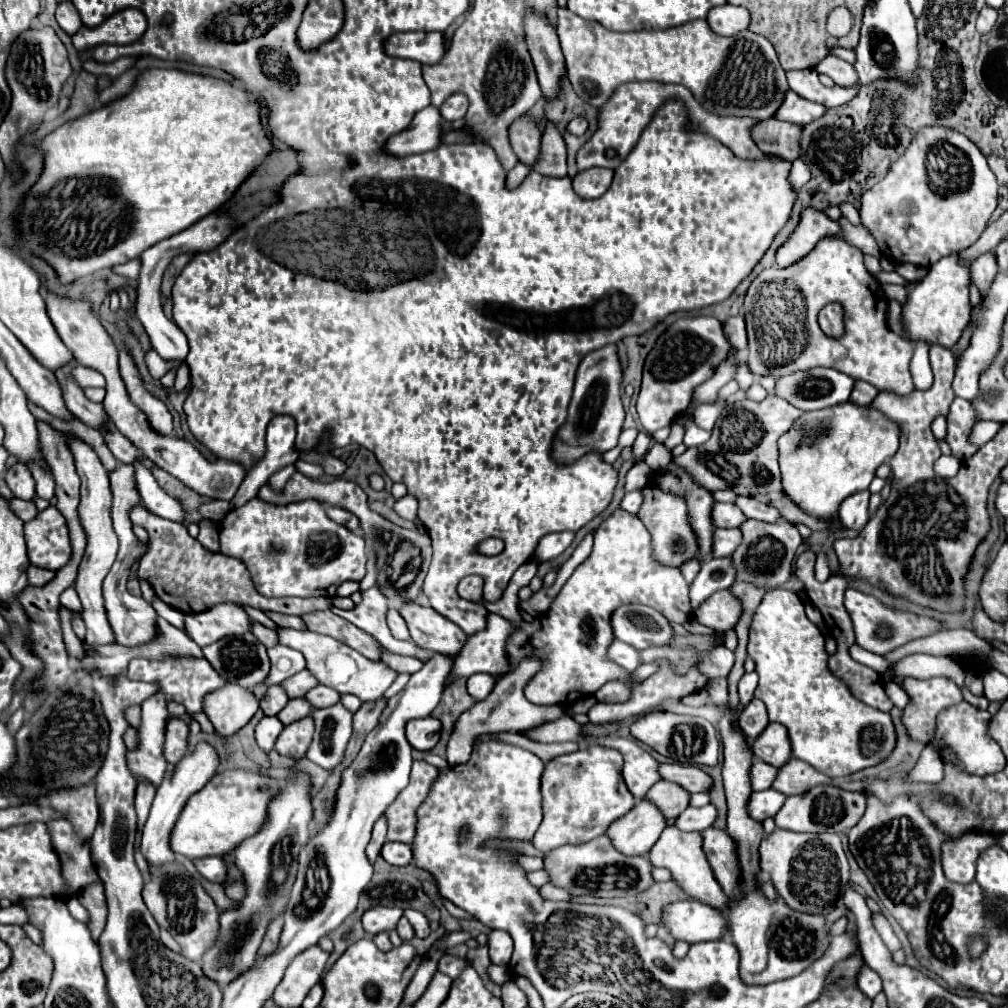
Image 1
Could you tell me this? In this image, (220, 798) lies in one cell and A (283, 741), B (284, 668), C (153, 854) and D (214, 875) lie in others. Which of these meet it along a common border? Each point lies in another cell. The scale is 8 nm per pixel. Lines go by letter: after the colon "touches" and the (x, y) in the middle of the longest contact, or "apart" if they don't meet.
A: apart
B: apart
C: touches (181, 810)
D: touches (206, 856)

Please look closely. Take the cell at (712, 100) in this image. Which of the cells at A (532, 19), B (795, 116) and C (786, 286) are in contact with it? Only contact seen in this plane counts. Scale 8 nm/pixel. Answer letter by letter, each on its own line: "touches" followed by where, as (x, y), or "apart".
A: touches (561, 51)
B: touches (781, 103)
C: apart

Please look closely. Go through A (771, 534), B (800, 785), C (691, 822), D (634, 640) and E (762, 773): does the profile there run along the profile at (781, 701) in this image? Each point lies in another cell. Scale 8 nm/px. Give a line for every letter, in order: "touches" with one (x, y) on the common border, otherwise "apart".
A: touches (775, 589)
B: touches (814, 768)
C: apart
D: apart
E: apart

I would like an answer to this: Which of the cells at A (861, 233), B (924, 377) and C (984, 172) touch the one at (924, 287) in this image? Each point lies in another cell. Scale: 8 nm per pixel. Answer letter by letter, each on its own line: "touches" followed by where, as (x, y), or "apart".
A: apart
B: touches (923, 341)
C: touches (943, 257)

